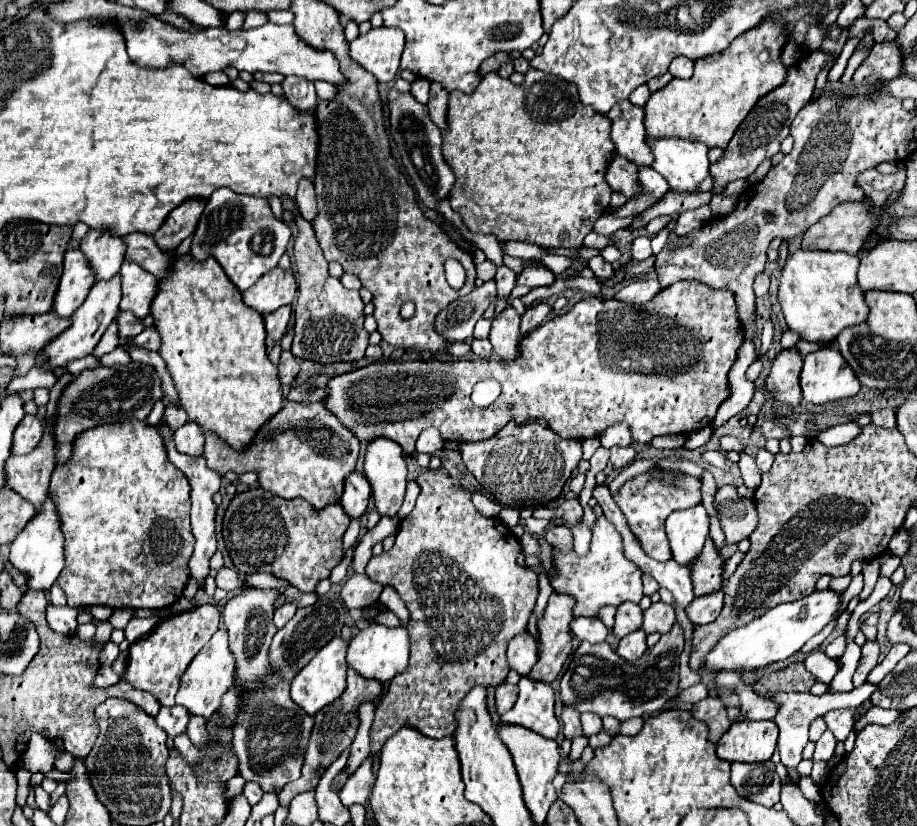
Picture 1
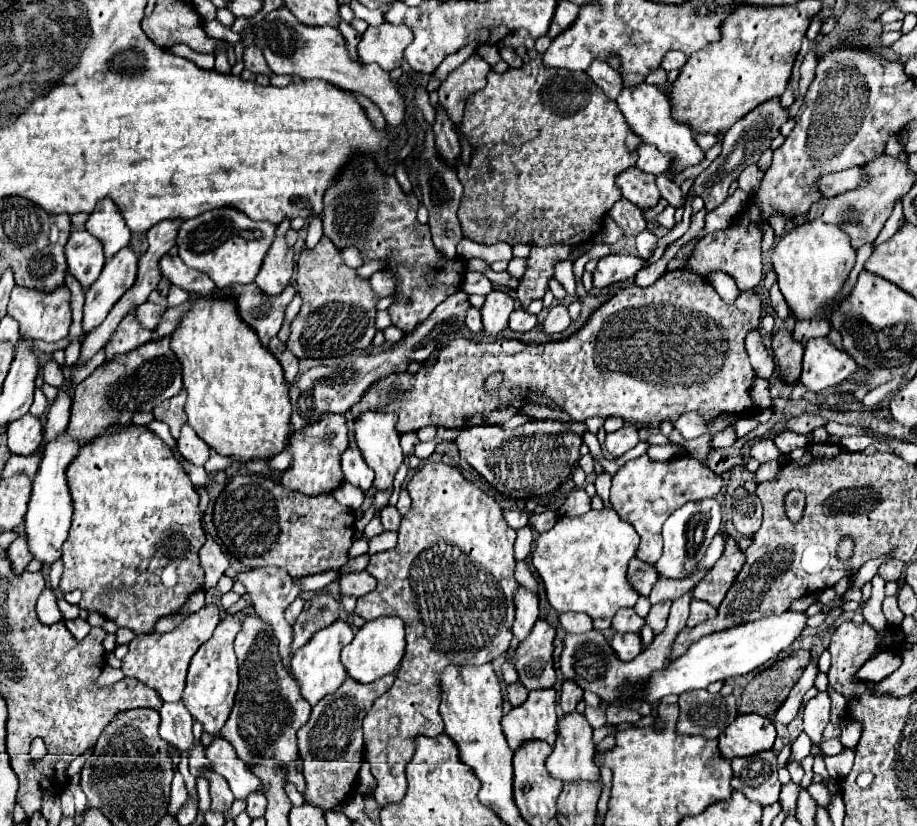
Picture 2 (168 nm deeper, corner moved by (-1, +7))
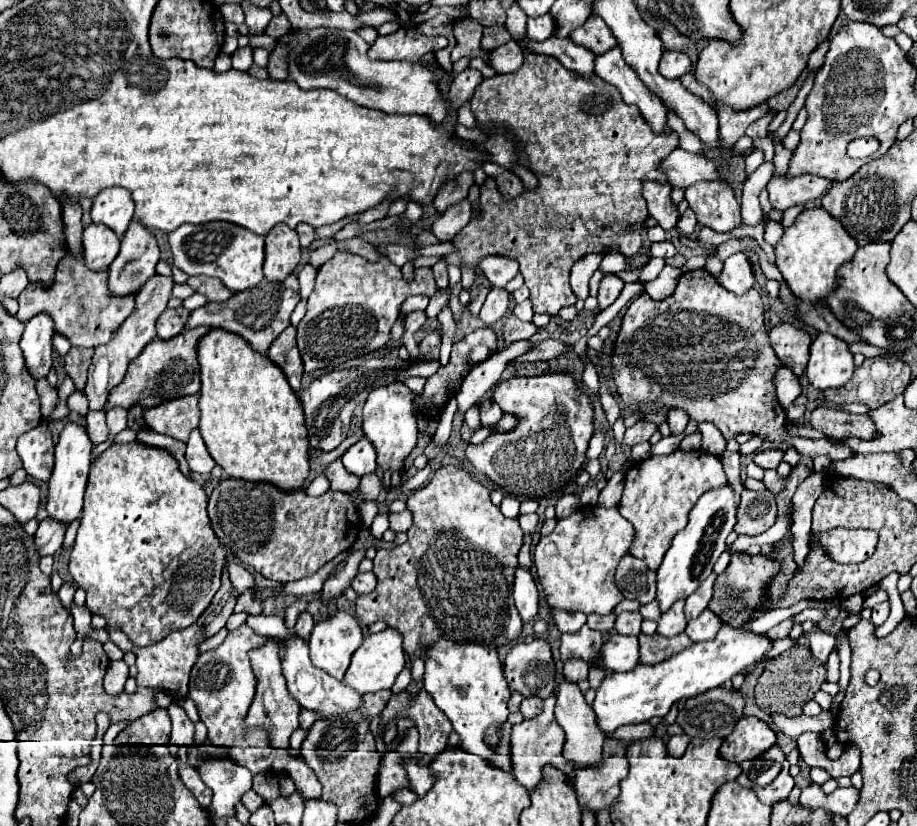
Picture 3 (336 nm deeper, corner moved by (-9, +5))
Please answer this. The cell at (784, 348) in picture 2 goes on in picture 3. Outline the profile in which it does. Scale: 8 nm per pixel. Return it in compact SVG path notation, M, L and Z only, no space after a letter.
M780 323L778 327L772 327L770 343L778 359L798 377L806 371L812 337L804 329L798 329L792 323Z

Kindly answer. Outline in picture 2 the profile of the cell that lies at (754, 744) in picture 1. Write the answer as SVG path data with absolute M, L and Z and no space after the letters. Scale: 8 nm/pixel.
M738 715L718 737L722 757L746 757L772 749L776 739L774 723L762 715Z

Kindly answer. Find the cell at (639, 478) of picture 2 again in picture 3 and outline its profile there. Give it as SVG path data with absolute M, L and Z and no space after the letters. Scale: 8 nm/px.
M702 449L690 451L690 453L674 451L670 455L654 455L654 457L648 457L648 459L634 463L626 473L626 485L624 485L620 505L618 505L622 517L628 519L636 529L636 539L634 539L634 547L630 549L630 555L642 559L652 571L656 571L662 563L662 555L670 547L670 539L686 525L688 513L694 507L694 503L698 501L698 497L710 489L724 487L726 483L728 483L728 479L726 479L726 473L722 469L720 457L710 455L708 451L702 451Z

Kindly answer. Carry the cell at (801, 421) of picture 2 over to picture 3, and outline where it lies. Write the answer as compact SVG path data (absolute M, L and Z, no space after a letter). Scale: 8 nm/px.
M828 407L814 409L810 415L810 425L834 441L842 441L846 437L872 439L876 433L876 427L870 417L834 411Z

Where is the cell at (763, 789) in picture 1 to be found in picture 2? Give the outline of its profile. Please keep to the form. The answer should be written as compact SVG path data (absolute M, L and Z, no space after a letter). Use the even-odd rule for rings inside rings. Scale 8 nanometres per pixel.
M764 751L754 757L732 759L732 769L732 789L742 791L746 797L762 805L772 805L778 801L780 781L776 773L776 755L772 751ZM764 761L768 761L770 771L768 767L764 767Z

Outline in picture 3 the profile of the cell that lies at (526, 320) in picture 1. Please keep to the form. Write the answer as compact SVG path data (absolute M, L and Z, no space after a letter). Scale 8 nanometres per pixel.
M508 315L504 319L504 339L506 339L506 343L530 339L536 331L538 331L538 327L534 323L524 323L516 315Z

